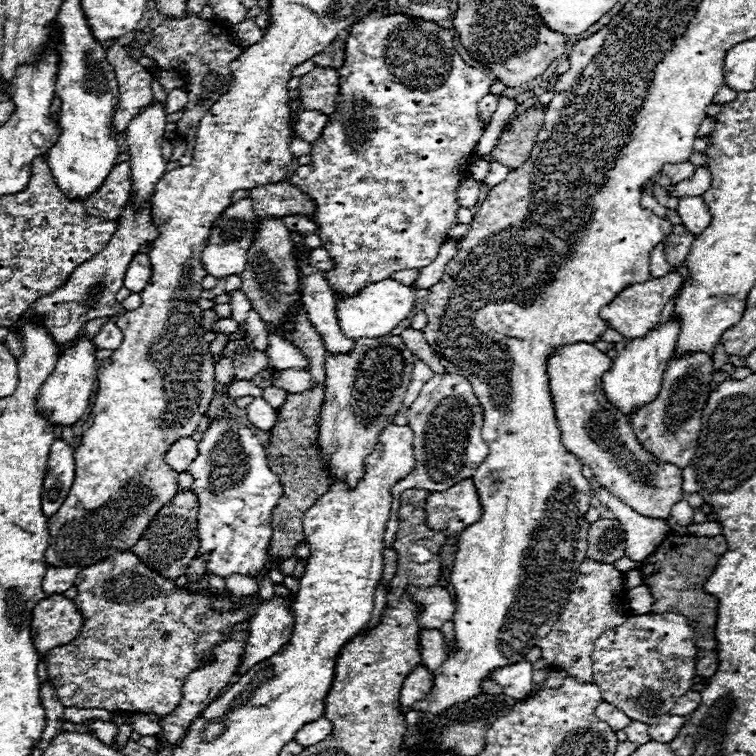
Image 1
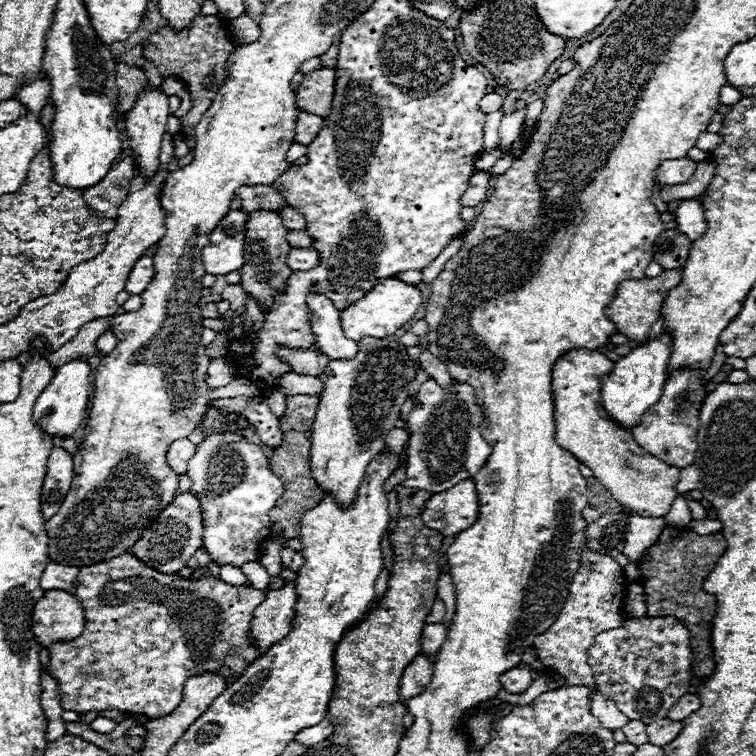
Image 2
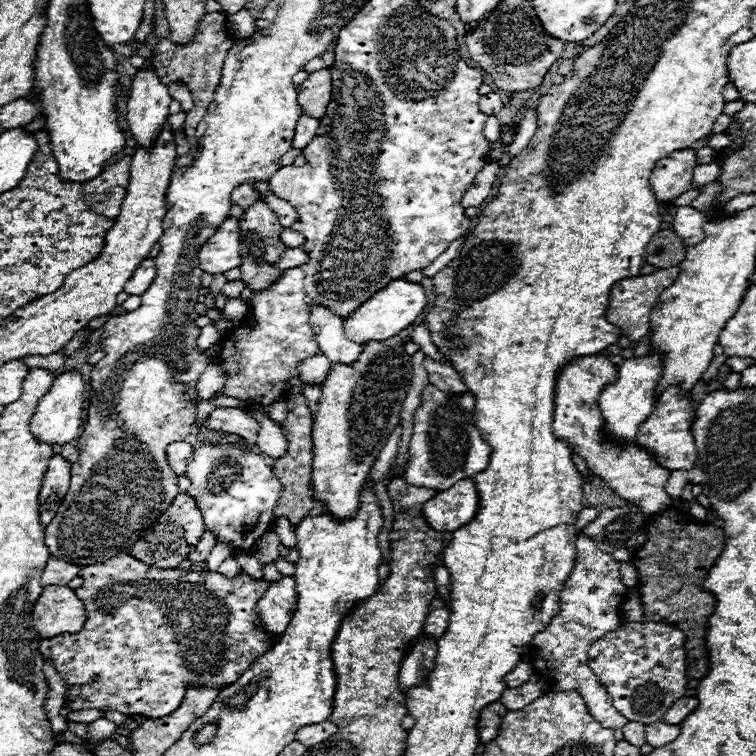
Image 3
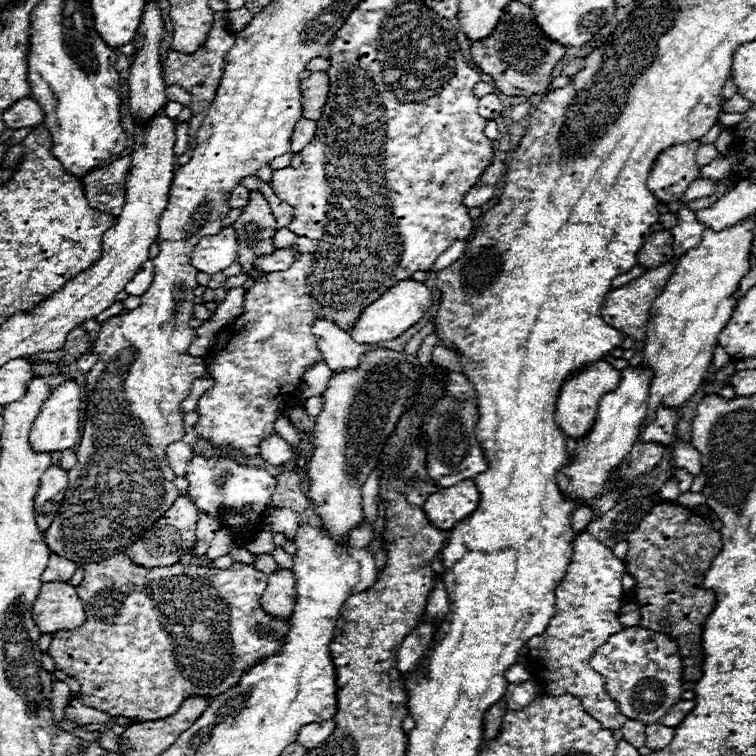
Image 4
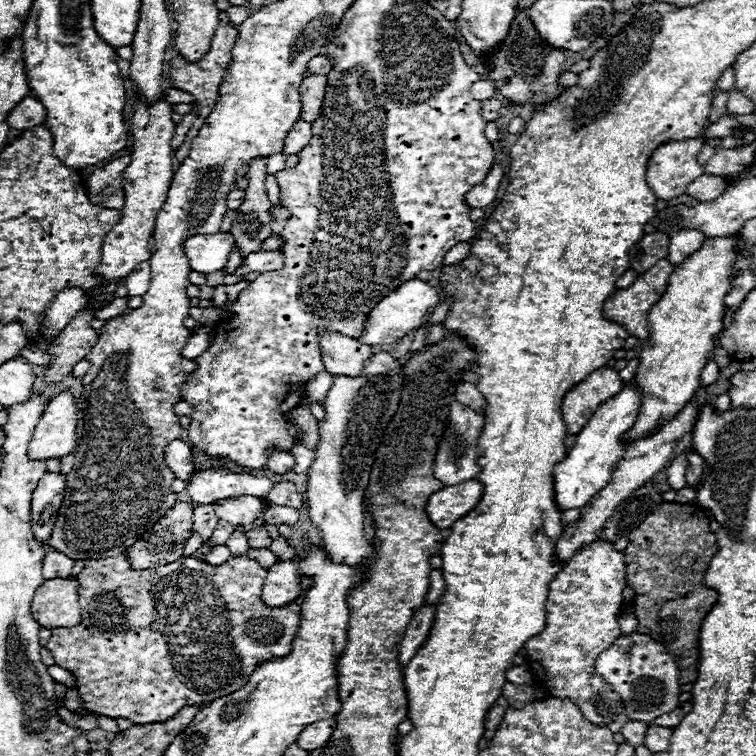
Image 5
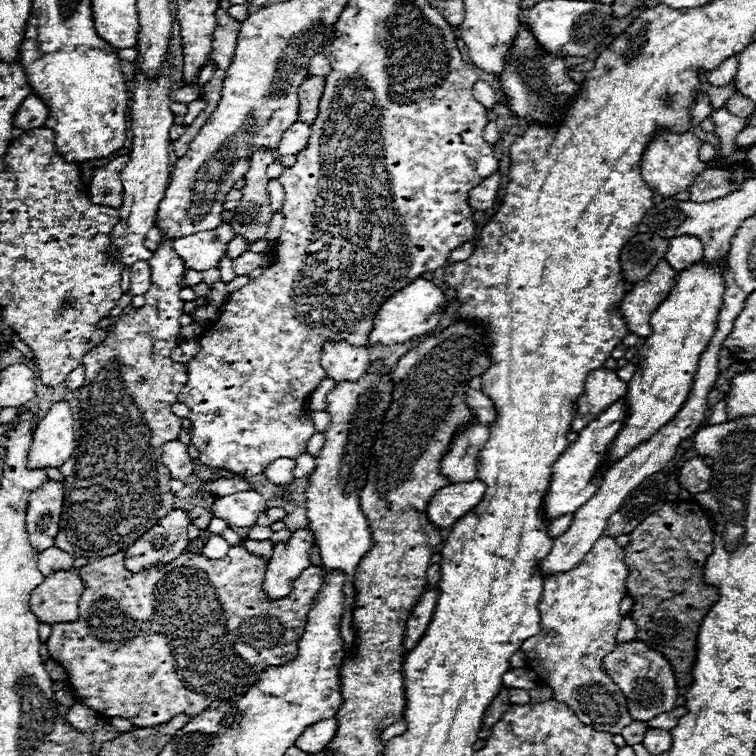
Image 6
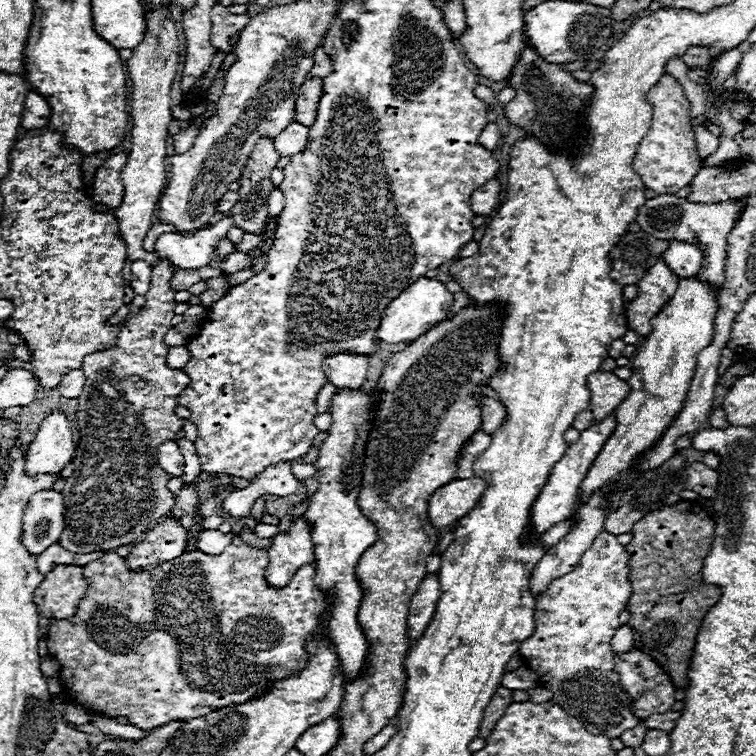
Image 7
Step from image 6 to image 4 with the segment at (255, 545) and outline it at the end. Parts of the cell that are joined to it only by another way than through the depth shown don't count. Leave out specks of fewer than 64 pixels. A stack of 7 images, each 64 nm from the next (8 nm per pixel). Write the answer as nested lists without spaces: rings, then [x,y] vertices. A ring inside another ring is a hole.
[[[260,554],[260,556],[256,556],[256,568],[258,568],[260,572],[264,572],[266,576],[270,576],[272,572],[276,572],[278,564],[274,562],[272,556],[268,556],[268,554]]]

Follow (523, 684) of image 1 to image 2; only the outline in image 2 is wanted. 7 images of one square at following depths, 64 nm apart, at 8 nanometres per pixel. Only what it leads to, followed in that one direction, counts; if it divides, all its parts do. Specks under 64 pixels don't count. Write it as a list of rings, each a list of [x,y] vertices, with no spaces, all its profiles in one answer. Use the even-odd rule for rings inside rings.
[[[526,664],[514,666],[514,668],[510,668],[508,672],[504,672],[500,676],[500,682],[502,682],[502,686],[504,686],[506,692],[510,692],[510,694],[522,694],[522,692],[526,692],[526,688],[532,682],[530,668]]]

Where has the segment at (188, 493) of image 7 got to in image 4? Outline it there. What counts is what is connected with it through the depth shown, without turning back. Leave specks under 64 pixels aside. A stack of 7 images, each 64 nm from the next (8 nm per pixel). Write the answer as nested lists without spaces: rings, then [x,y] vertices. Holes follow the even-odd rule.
[[[198,514],[200,520],[198,520],[198,528],[196,528],[196,546],[194,546],[194,556],[202,556],[206,554],[216,530],[218,530],[218,524],[214,518],[210,518],[208,514]]]

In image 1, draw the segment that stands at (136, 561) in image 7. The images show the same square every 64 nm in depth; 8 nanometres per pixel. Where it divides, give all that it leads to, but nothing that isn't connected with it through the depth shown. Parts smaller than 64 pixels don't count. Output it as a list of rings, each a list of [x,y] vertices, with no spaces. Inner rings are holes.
[[[190,490],[178,492],[150,522],[144,536],[130,548],[150,570],[168,580],[180,578],[198,554],[198,498]]]

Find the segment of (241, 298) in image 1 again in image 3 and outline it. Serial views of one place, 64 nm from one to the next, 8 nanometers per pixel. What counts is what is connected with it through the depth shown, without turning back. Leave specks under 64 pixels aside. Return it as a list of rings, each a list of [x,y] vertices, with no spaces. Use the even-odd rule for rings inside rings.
[[[238,280],[238,282],[228,282],[228,284],[222,288],[222,294],[224,294],[226,298],[240,298],[244,286],[246,286],[246,284],[244,284],[242,280]]]

